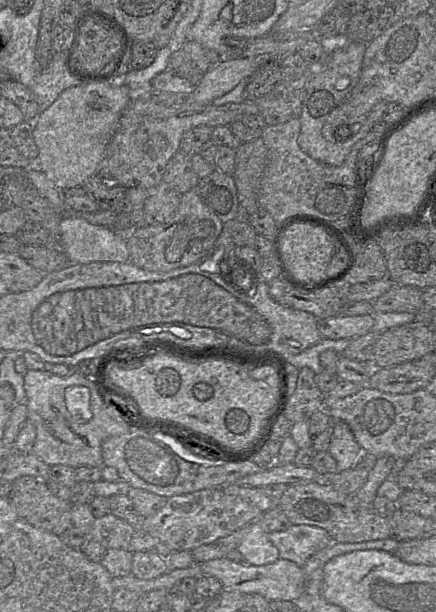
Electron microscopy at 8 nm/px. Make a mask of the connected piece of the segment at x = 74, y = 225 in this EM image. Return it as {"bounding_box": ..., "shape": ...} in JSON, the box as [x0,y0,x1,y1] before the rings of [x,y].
{"bounding_box":[59,216,129,263],"shape":[[[75,216],[61,217],[59,245],[69,263],[129,261],[125,234]]]}

